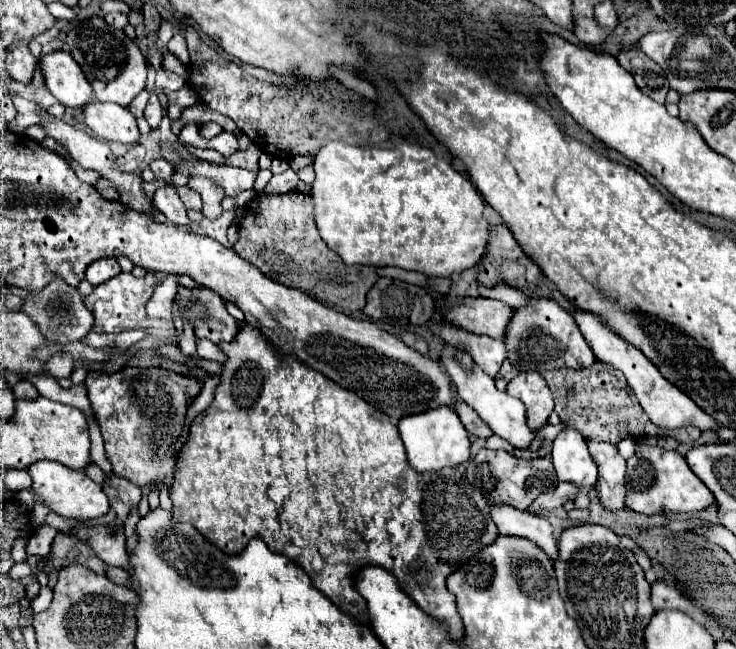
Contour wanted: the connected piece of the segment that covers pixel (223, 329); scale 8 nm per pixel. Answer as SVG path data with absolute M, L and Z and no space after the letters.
M177 286L177 294L173 298L173 304L181 312L187 312L189 306L195 308L197 304L201 304L205 308L205 316L197 318L193 322L197 338L207 338L215 344L219 344L221 340L229 342L231 338L235 338L239 322L229 316L223 300L213 290L207 290L207 288L189 290L185 286Z

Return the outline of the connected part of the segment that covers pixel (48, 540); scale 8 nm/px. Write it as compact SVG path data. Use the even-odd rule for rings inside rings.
M43 525L31 536L27 544L27 556L45 556L51 551L51 544L57 531L50 526Z

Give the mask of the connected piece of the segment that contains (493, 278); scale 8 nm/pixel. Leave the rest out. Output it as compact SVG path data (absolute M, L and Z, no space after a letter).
M505 224L493 226L477 282L483 286L505 282L515 288L535 288L539 274L539 266L523 252Z

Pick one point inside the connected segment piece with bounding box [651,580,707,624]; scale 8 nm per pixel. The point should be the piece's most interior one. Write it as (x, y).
(662, 595)

